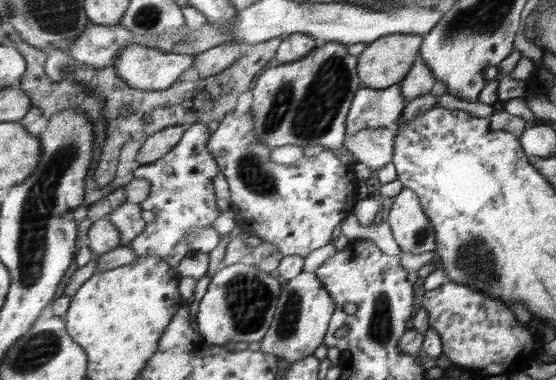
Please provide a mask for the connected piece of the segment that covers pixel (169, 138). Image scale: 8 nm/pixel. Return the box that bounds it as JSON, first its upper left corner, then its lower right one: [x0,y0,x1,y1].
[136,125,184,165]

